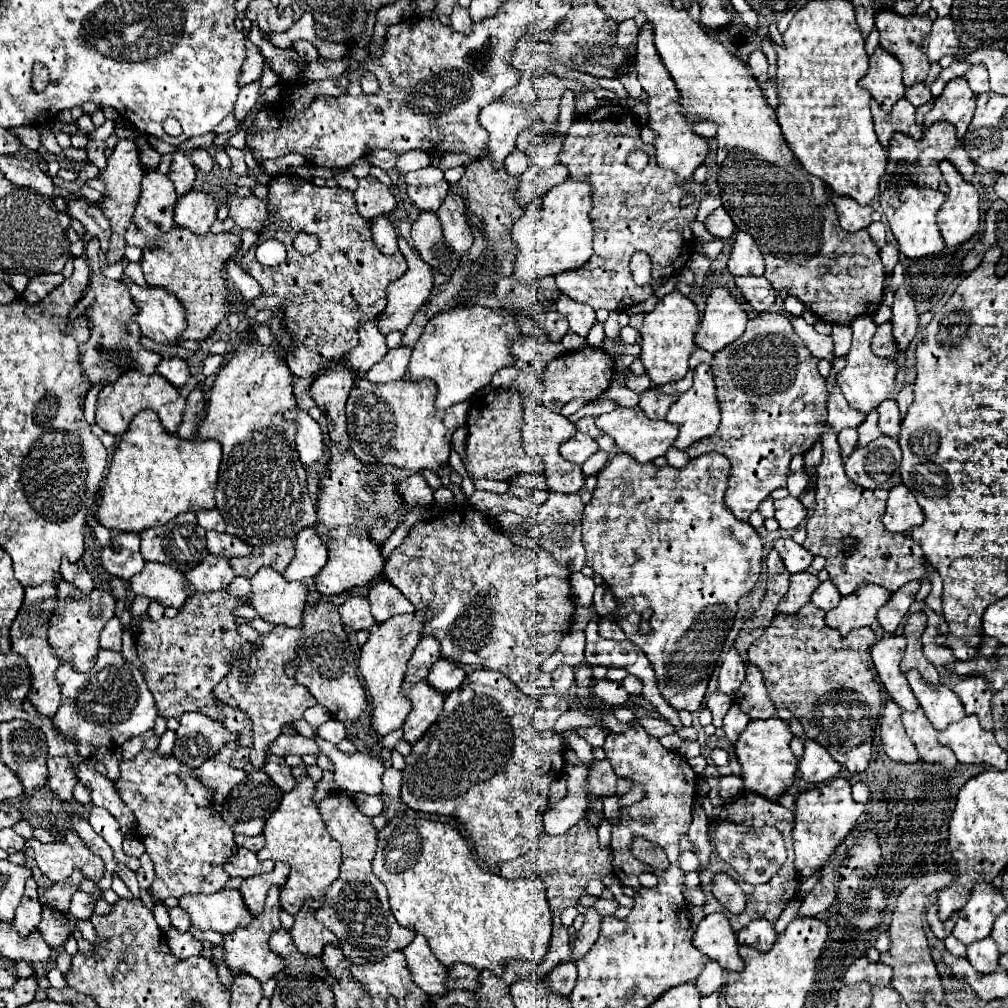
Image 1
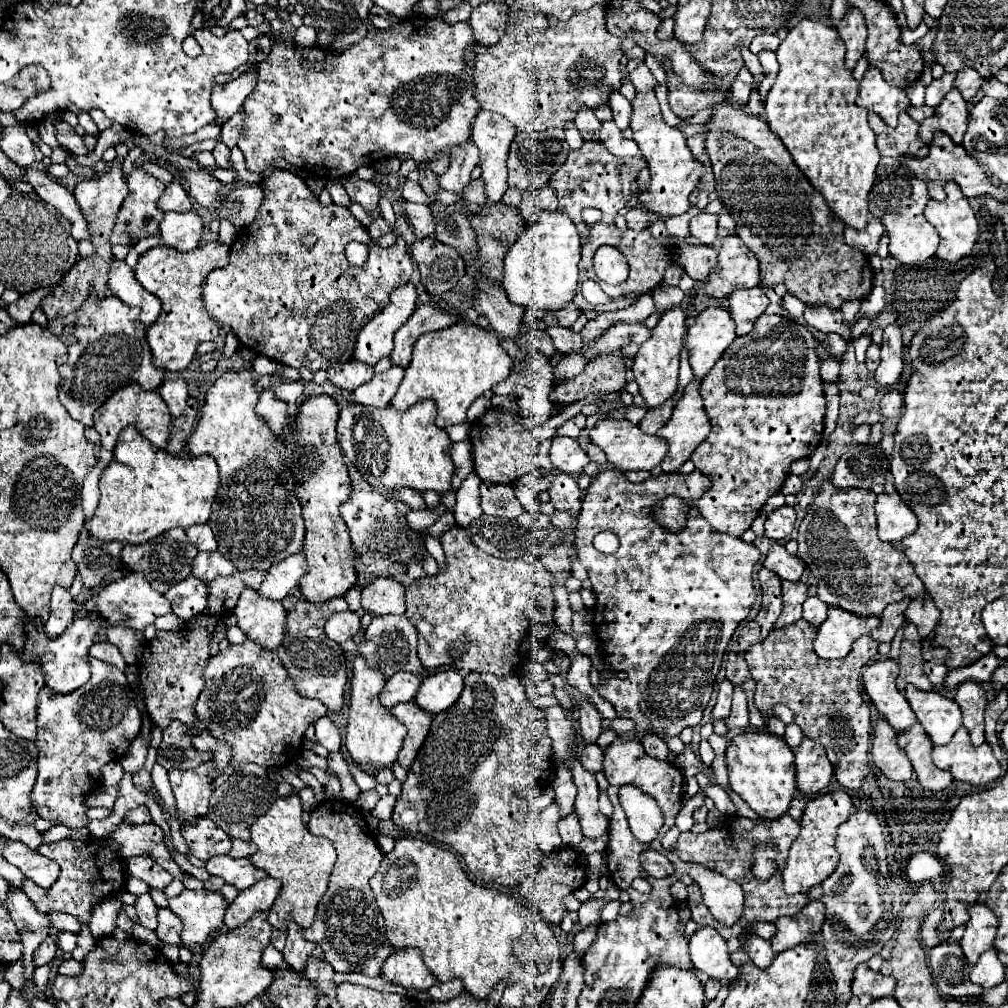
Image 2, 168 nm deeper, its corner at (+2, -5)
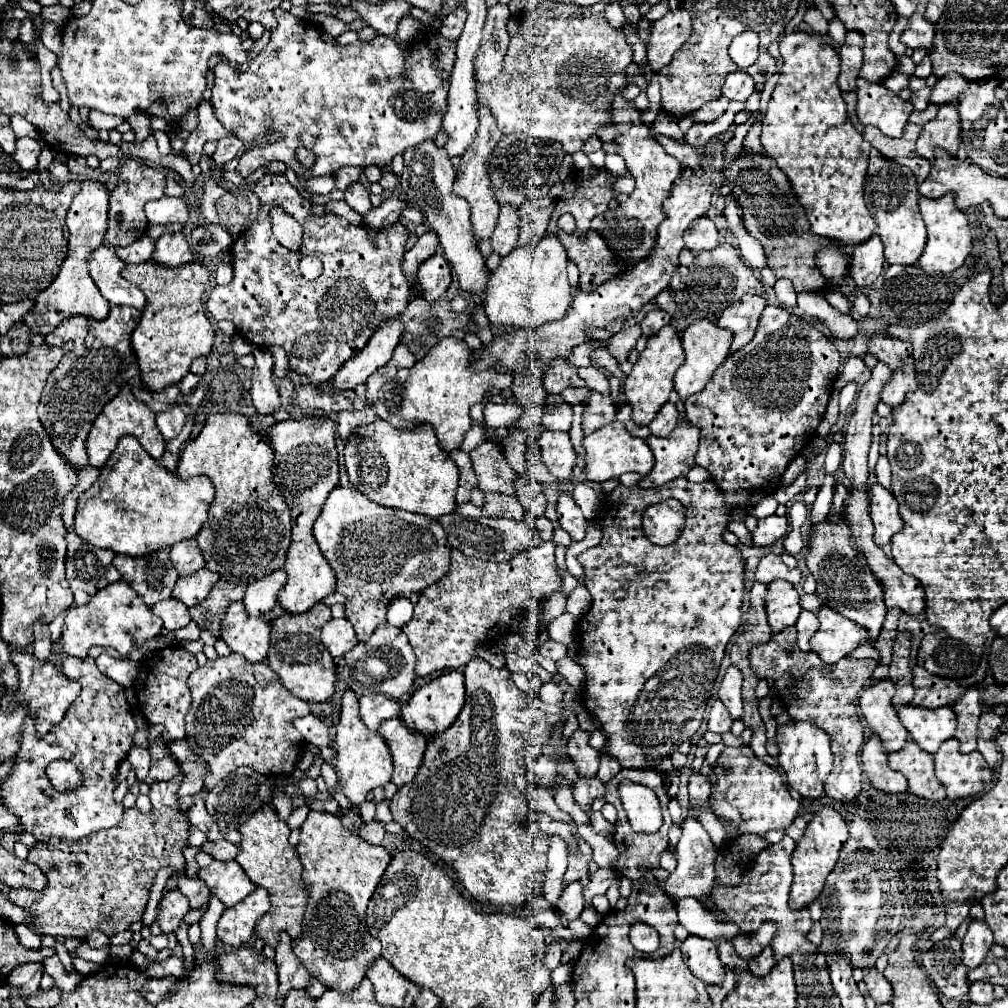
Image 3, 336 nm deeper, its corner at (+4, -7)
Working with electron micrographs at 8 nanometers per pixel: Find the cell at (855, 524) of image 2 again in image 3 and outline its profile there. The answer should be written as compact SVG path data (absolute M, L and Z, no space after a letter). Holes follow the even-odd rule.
M844 505L836 521L826 515L822 523L810 527L804 561L808 571L816 577L816 595L820 597L820 603L866 627L870 631L870 637L876 639L882 631L886 615L886 605L882 603L882 583L878 583L878 579L870 575L866 559L862 559L862 555L858 555L858 551L854 551L850 543L850 523L846 519Z

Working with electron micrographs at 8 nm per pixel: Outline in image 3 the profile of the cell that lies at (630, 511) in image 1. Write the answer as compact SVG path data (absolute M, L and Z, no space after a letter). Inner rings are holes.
M678 477L678 479L674 479L674 483L664 485L664 487L656 487L652 491L650 489L642 489L642 487L618 485L612 493L604 495L602 511L604 513L602 513L602 517L598 521L600 529L602 529L600 545L596 545L592 549L586 549L578 557L578 561L584 567L584 585L586 585L586 589L592 595L590 611L578 621L578 641L586 649L586 655L578 661L584 667L584 671L586 671L586 689L582 693L582 699L584 699L584 705L592 705L592 717L596 717L602 723L602 731L610 739L606 743L606 751L610 755L614 755L620 761L622 767L628 767L628 769L632 769L632 767L644 767L644 769L650 767L652 769L654 767L654 759L672 755L678 749L678 745L682 741L688 741L700 727L706 703L710 699L714 681L718 677L718 669L720 669L720 661L724 657L724 649L726 649L730 637L736 633L736 629L742 623L742 597L744 597L746 569L744 569L744 559L742 559L740 549L734 547L734 545L728 545L722 539L722 533L724 533L724 527L726 527L726 521L728 521L726 519L726 505L724 505L722 495L718 493L718 487L714 483L710 483L710 481L692 483L686 477ZM670 497L674 497L674 499L684 503L684 507L686 507L686 525L684 525L684 533L672 545L660 547L660 545L650 543L650 539L644 535L644 531L642 531L642 513L646 511L650 501L658 503L658 501L664 501L664 499L670 499Z

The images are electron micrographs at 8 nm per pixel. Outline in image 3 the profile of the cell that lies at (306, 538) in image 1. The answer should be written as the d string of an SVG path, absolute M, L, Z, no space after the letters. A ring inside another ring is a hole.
M278 569L262 579L258 579L256 583L248 585L246 589L246 595L244 595L244 605L246 605L246 611L250 615L264 615L268 613L276 601L278 601L278 591L286 585L286 571L284 569Z

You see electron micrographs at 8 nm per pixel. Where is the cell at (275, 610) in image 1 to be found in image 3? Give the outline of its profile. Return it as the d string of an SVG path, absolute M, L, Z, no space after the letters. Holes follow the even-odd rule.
M242 601L230 603L226 617L222 621L222 639L228 643L228 647L234 653L240 653L246 657L246 661L256 663L262 661L270 649L270 621L264 615L246 615L246 609L242 607Z

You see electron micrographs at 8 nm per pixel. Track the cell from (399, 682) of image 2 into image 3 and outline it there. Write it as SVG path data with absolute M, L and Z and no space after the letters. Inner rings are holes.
M378 693L360 697L360 717L366 723L366 727L372 731L376 731L382 725L382 721L398 717L400 709L402 709L402 701L386 699Z

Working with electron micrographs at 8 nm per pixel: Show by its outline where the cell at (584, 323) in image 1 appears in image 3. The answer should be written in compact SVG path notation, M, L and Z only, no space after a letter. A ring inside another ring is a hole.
M556 357L548 363L544 371L544 389L548 393L560 393L568 385L578 385L584 387L582 379L576 373L576 365L572 365L566 357Z

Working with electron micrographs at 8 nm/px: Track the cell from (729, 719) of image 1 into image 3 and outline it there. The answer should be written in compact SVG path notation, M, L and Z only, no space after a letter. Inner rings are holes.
M730 665L724 679L722 679L718 695L720 695L720 701L726 705L726 709L730 711L732 719L742 719L744 717L740 689L742 689L742 675L734 665Z

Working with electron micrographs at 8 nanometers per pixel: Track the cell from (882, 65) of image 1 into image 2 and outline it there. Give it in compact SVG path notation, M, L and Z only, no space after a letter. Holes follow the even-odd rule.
M870 67L862 81L860 81L860 91L856 105L874 111L886 125L896 127L898 125L898 115L910 105L910 99L904 89L888 85L882 77L882 73L874 67Z

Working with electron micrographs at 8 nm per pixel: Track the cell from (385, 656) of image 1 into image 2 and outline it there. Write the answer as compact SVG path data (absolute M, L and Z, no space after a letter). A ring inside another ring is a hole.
M362 657L354 659L354 673L350 683L350 699L348 699L348 727L346 727L346 749L350 759L368 775L376 775L380 769L392 767L400 753L400 745L404 741L404 725L396 723L390 715L390 709L384 709L378 701L378 693L384 687L386 677L368 669Z

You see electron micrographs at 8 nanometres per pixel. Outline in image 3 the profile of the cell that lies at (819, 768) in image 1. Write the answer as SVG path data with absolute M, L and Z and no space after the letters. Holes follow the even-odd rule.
M788 723L784 727L778 727L776 743L780 747L778 761L786 773L786 781L790 789L798 791L806 799L820 797L824 793L824 779L832 769L830 737L814 723Z

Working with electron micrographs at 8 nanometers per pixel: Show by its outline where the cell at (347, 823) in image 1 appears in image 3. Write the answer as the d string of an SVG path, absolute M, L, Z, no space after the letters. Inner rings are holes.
M310 811L306 821L302 823L298 853L304 863L302 879L310 889L310 901L304 913L302 935L294 941L294 953L310 969L310 973L322 979L330 989L352 991L366 977L366 967L370 967L370 963L380 957L380 939L376 939L368 929L366 907L392 857L382 845L370 845L368 841L346 829L338 815L320 811Z

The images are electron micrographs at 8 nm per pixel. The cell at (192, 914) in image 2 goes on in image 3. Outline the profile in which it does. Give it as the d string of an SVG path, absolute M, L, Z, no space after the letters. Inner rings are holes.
M178 889L166 893L162 897L160 913L158 913L158 925L160 925L160 929L164 933L176 933L188 911L190 911L188 897L184 897Z

